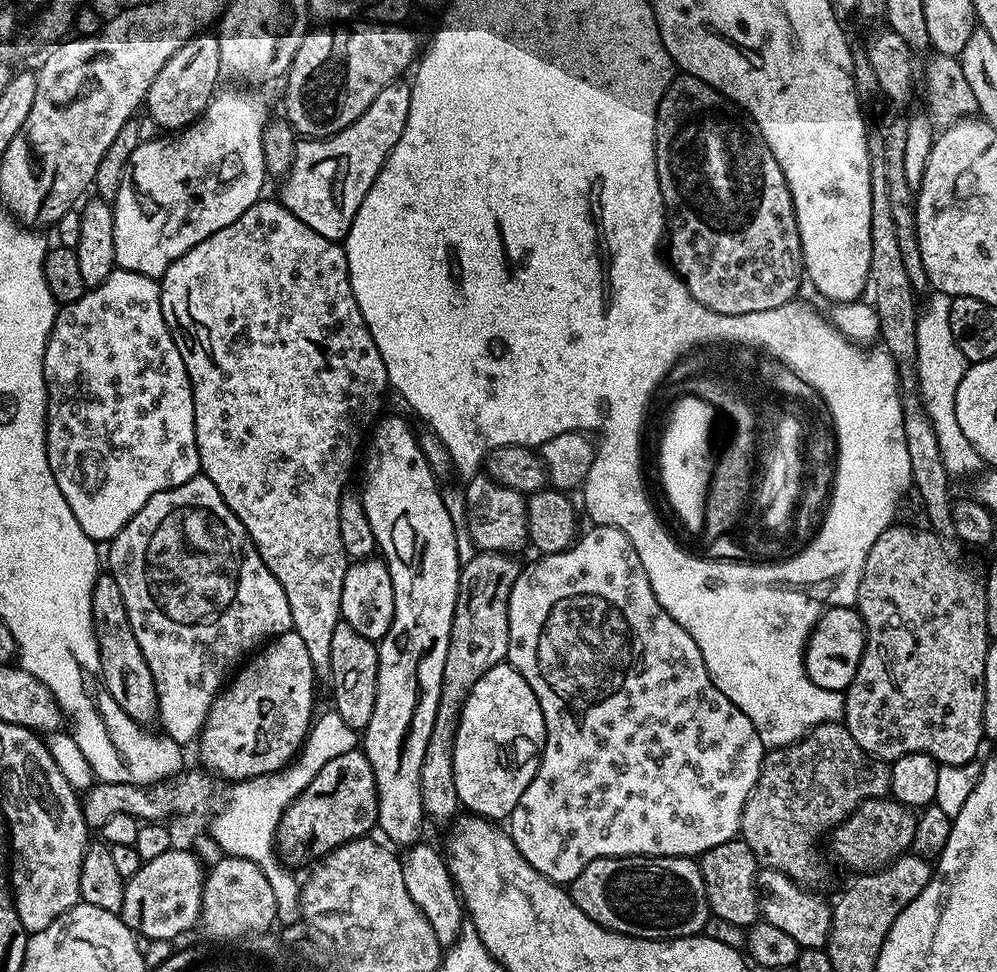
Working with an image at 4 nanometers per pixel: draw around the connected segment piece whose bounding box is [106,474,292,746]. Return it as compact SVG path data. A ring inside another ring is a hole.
M203 474L190 478L190 482L182 482L182 486L174 486L170 490L162 490L158 494L154 494L150 498L150 502L146 502L146 506L142 506L142 510L138 510L138 514L134 514L134 518L130 518L130 522L126 522L126 526L122 526L122 530L111 540L107 548L107 571L114 578L114 582L118 582L118 587L122 589L122 602L126 602L126 614L130 614L130 626L134 626L134 638L138 638L138 646L142 646L142 658L146 658L146 662L150 666L150 674L154 678L154 686L158 694L158 710L160 711L159 723L161 725L164 723L163 731L172 741L178 745L187 746L191 740L193 743L204 729L210 706L216 701L217 694L233 675L237 665L249 654L255 653L273 636L280 636L291 629L290 602L286 602L286 594L282 590L278 578L274 578L274 574L270 574L266 562L262 562L254 542L248 537L247 530L242 526L242 522L230 510L230 506L226 506L218 486L214 486L214 482L210 482L210 478Z

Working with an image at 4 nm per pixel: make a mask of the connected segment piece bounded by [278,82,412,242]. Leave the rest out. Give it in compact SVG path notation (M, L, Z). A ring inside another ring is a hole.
M397 82L386 86L382 90L382 94L378 94L378 98L374 98L374 102L370 102L367 110L353 124L346 126L346 130L328 136L325 140L297 139L294 162L288 170L288 175L283 177L281 184L284 185L281 186L280 193L278 193L278 199L284 208L290 210L294 214L294 218L306 222L306 226L310 226L310 230L322 234L322 238L337 242L343 241L354 222L354 214L358 214L358 206L362 206L362 198L366 198L374 178L382 170L382 166L388 155L392 153L392 148L398 142L398 138L402 138L402 130L406 126L406 118L410 114L411 93L412 85L408 82Z

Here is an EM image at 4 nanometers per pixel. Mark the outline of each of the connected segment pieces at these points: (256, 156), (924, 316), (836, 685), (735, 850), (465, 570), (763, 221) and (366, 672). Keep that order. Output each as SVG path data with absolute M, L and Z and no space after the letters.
M220 90L212 97L208 107L205 108L201 116L198 117L193 124L189 124L187 128L177 131L175 134L161 134L154 140L141 140L139 146L134 150L134 154L130 154L128 168L124 172L122 182L118 186L118 194L112 204L116 268L125 268L131 272L146 274L153 278L163 277L165 270L167 270L175 260L182 258L182 254L186 254L194 246L198 246L198 242L210 238L210 234L214 234L218 230L230 226L230 222L234 222L238 218L242 218L242 214L246 214L246 210L250 210L250 206L254 206L256 201L261 199L263 193L260 191L264 188L266 173L264 171L262 134L264 133L264 127L268 124L269 119L270 113L268 113L268 104L258 93L224 92L224 90Z
M933 291L928 300L928 309L921 311L916 317L916 370L918 373L918 392L922 397L924 409L930 414L932 424L936 427L938 442L942 446L942 458L949 477L964 476L968 468L964 465L964 451L971 449L972 443L966 434L962 434L962 426L958 426L956 413L956 387L962 382L966 361L962 350L958 350L958 342L954 342L954 334L950 334L950 306L952 297L945 292Z
M855 607L826 609L813 626L808 645L804 647L804 665L810 682L822 686L822 690L844 692L848 689L850 682L854 682L854 674L858 674L858 662L862 662L867 637L864 620Z
M743 838L722 842L722 846L714 846L710 850L706 850L703 856L699 857L698 863L702 882L706 886L708 911L711 915L737 923L744 929L761 919L756 893L758 861L754 850L750 850L750 846L746 846Z
M481 552L463 561L458 582L458 602L450 630L450 646L446 650L446 666L442 670L442 690L438 698L438 714L434 714L434 730L426 742L426 758L422 758L422 802L425 817L451 821L461 807L454 786L454 738L460 711L474 690L474 682L494 666L508 659L508 603L510 590L518 578L522 564L506 552Z
M673 75L670 86L662 94L660 105L656 111L656 173L666 217L666 256L671 267L686 286L686 290L690 290L692 297L698 302L702 302L702 306L714 310L716 315L730 314L733 316L734 314L754 314L758 310L774 310L783 304L793 303L797 299L796 291L800 288L800 280L802 284L805 274L804 255L798 234L798 222L794 214L794 202L790 198L790 186L786 186L782 166L778 166L774 154L770 154L764 139L751 131L748 133L723 108L724 103L724 95L718 90L714 90L706 82L693 76Z
M343 622L334 626L330 641L330 670L332 671L331 707L346 722L346 726L357 730L367 728L370 714L374 714L374 702L378 698L378 662L380 649L370 638L362 638L354 626Z

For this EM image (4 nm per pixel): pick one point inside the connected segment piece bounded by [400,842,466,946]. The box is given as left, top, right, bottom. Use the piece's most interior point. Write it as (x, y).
(425, 870)

